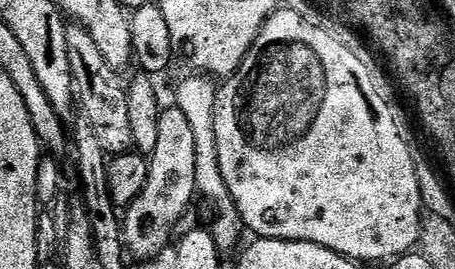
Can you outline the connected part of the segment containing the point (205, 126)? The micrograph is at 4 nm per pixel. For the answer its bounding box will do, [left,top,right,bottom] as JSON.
[177,76,245,252]

